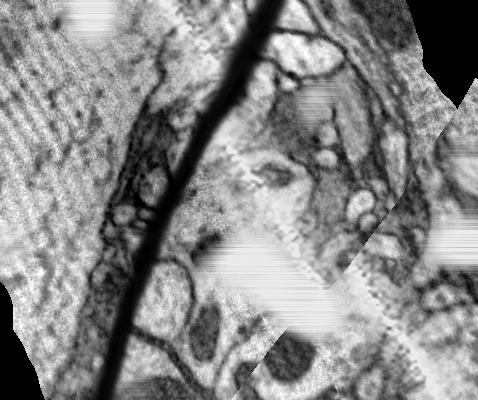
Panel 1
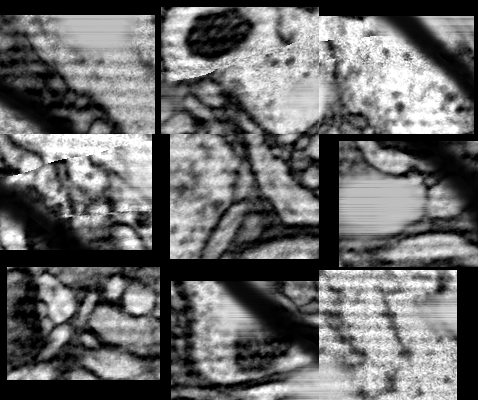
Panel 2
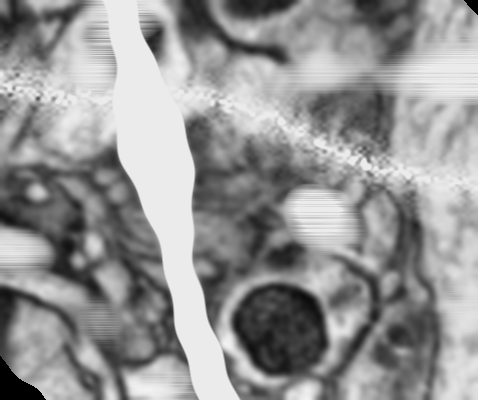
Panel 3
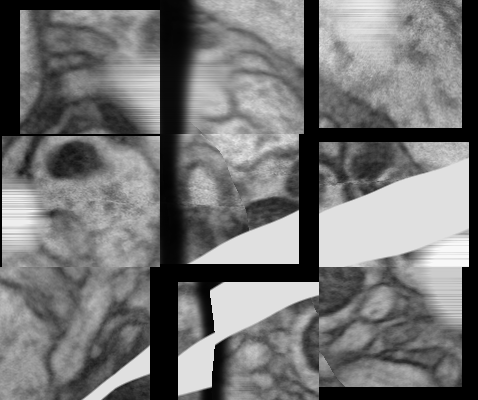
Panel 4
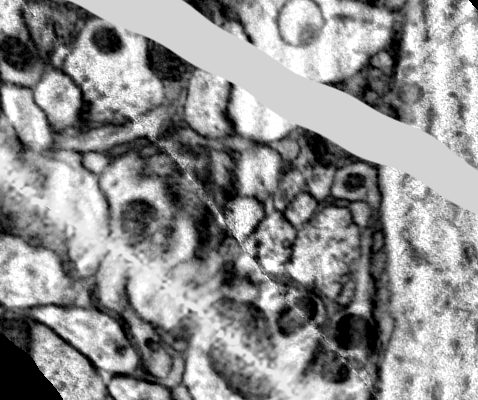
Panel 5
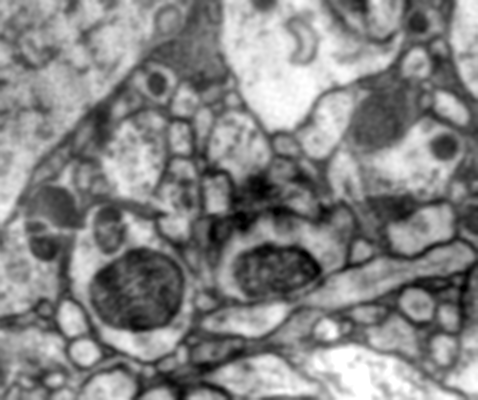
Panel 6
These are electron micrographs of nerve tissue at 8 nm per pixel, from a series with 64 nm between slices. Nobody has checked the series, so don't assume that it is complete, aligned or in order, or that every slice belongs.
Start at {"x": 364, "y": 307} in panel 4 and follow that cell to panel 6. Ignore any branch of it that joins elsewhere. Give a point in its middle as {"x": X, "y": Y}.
{"x": 70, "y": 320}

